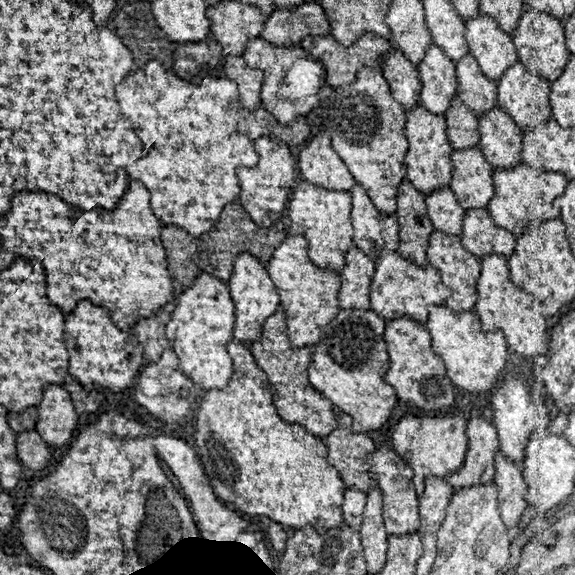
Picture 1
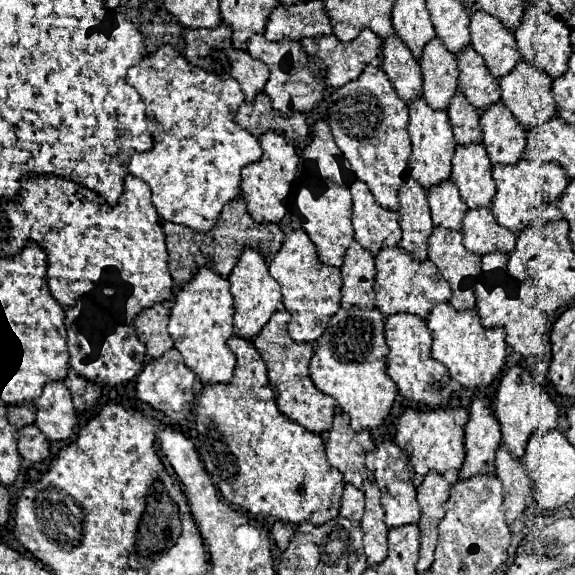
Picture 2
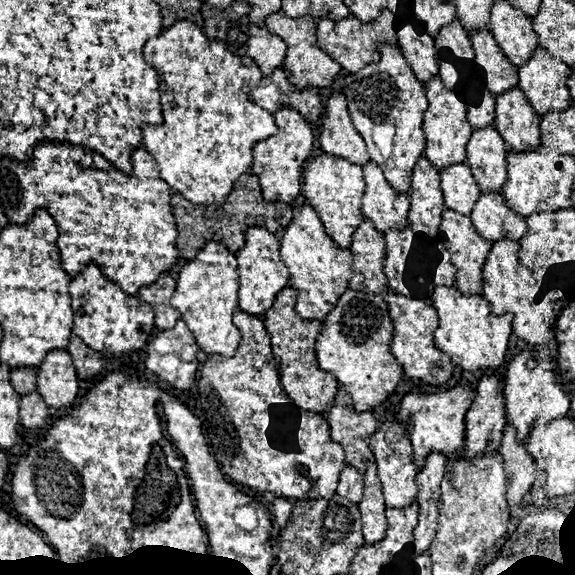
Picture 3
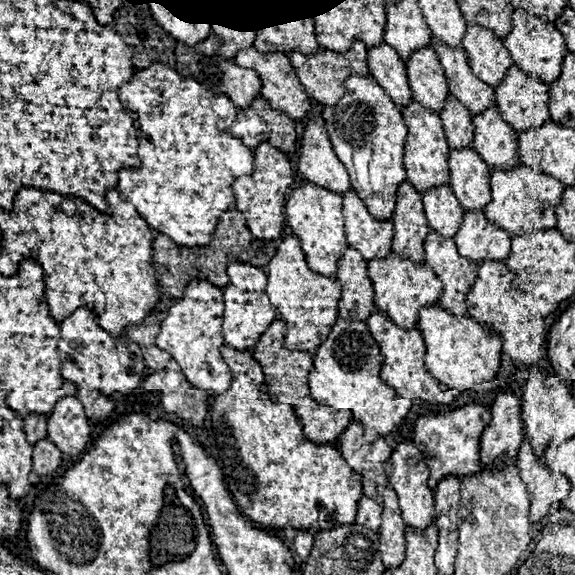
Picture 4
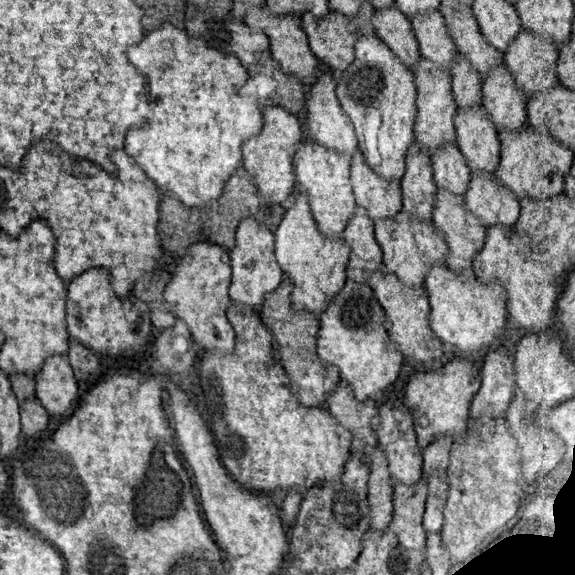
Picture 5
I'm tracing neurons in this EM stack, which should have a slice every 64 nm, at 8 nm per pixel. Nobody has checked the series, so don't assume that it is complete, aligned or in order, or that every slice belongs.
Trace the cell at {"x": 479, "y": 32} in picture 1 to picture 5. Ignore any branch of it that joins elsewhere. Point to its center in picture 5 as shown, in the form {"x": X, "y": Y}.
{"x": 497, "y": 17}

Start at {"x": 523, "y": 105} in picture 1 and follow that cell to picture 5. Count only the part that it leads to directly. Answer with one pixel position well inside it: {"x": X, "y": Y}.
{"x": 533, "y": 60}

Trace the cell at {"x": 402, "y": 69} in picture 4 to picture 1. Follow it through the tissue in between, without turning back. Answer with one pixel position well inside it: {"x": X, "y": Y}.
{"x": 404, "y": 77}

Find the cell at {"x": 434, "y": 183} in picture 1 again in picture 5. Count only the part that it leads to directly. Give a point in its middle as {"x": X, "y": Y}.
{"x": 435, "y": 125}

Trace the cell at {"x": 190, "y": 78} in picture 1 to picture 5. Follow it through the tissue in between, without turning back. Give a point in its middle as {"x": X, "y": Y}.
{"x": 214, "y": 22}

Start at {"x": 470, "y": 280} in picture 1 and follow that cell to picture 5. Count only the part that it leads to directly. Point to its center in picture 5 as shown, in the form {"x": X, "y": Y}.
{"x": 466, "y": 235}

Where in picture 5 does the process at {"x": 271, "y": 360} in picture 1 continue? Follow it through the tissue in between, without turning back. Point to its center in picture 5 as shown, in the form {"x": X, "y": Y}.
{"x": 296, "y": 332}

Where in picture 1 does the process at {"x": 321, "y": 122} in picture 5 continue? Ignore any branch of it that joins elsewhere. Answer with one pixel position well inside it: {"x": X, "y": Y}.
{"x": 319, "y": 165}

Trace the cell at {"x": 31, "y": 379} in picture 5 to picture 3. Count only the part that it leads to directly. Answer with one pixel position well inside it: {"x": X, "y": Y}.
{"x": 24, "y": 381}

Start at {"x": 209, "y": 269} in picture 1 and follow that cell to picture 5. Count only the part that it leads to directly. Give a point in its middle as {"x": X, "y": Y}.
{"x": 180, "y": 227}

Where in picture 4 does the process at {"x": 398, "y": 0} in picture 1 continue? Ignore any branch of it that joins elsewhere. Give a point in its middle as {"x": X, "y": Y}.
{"x": 406, "y": 30}

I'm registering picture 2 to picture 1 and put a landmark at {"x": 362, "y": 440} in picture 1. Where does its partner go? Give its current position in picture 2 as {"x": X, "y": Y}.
{"x": 362, "y": 443}

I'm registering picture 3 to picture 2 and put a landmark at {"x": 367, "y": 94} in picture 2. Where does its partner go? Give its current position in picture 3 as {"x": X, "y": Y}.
{"x": 384, "y": 81}

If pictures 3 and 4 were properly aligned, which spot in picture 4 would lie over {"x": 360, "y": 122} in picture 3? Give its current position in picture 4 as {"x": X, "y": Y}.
{"x": 340, "y": 158}

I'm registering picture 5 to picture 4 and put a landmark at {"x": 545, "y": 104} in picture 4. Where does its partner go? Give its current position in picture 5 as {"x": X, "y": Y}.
{"x": 555, "y": 72}

